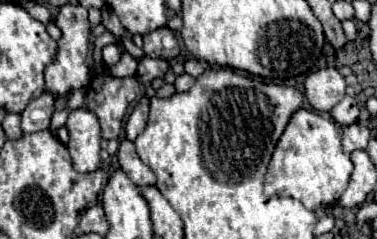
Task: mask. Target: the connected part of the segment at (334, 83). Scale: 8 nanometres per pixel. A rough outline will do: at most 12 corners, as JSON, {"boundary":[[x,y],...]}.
{"boundary":[[334,67],[304,81],[308,103],[330,111],[344,97],[344,77]]}

